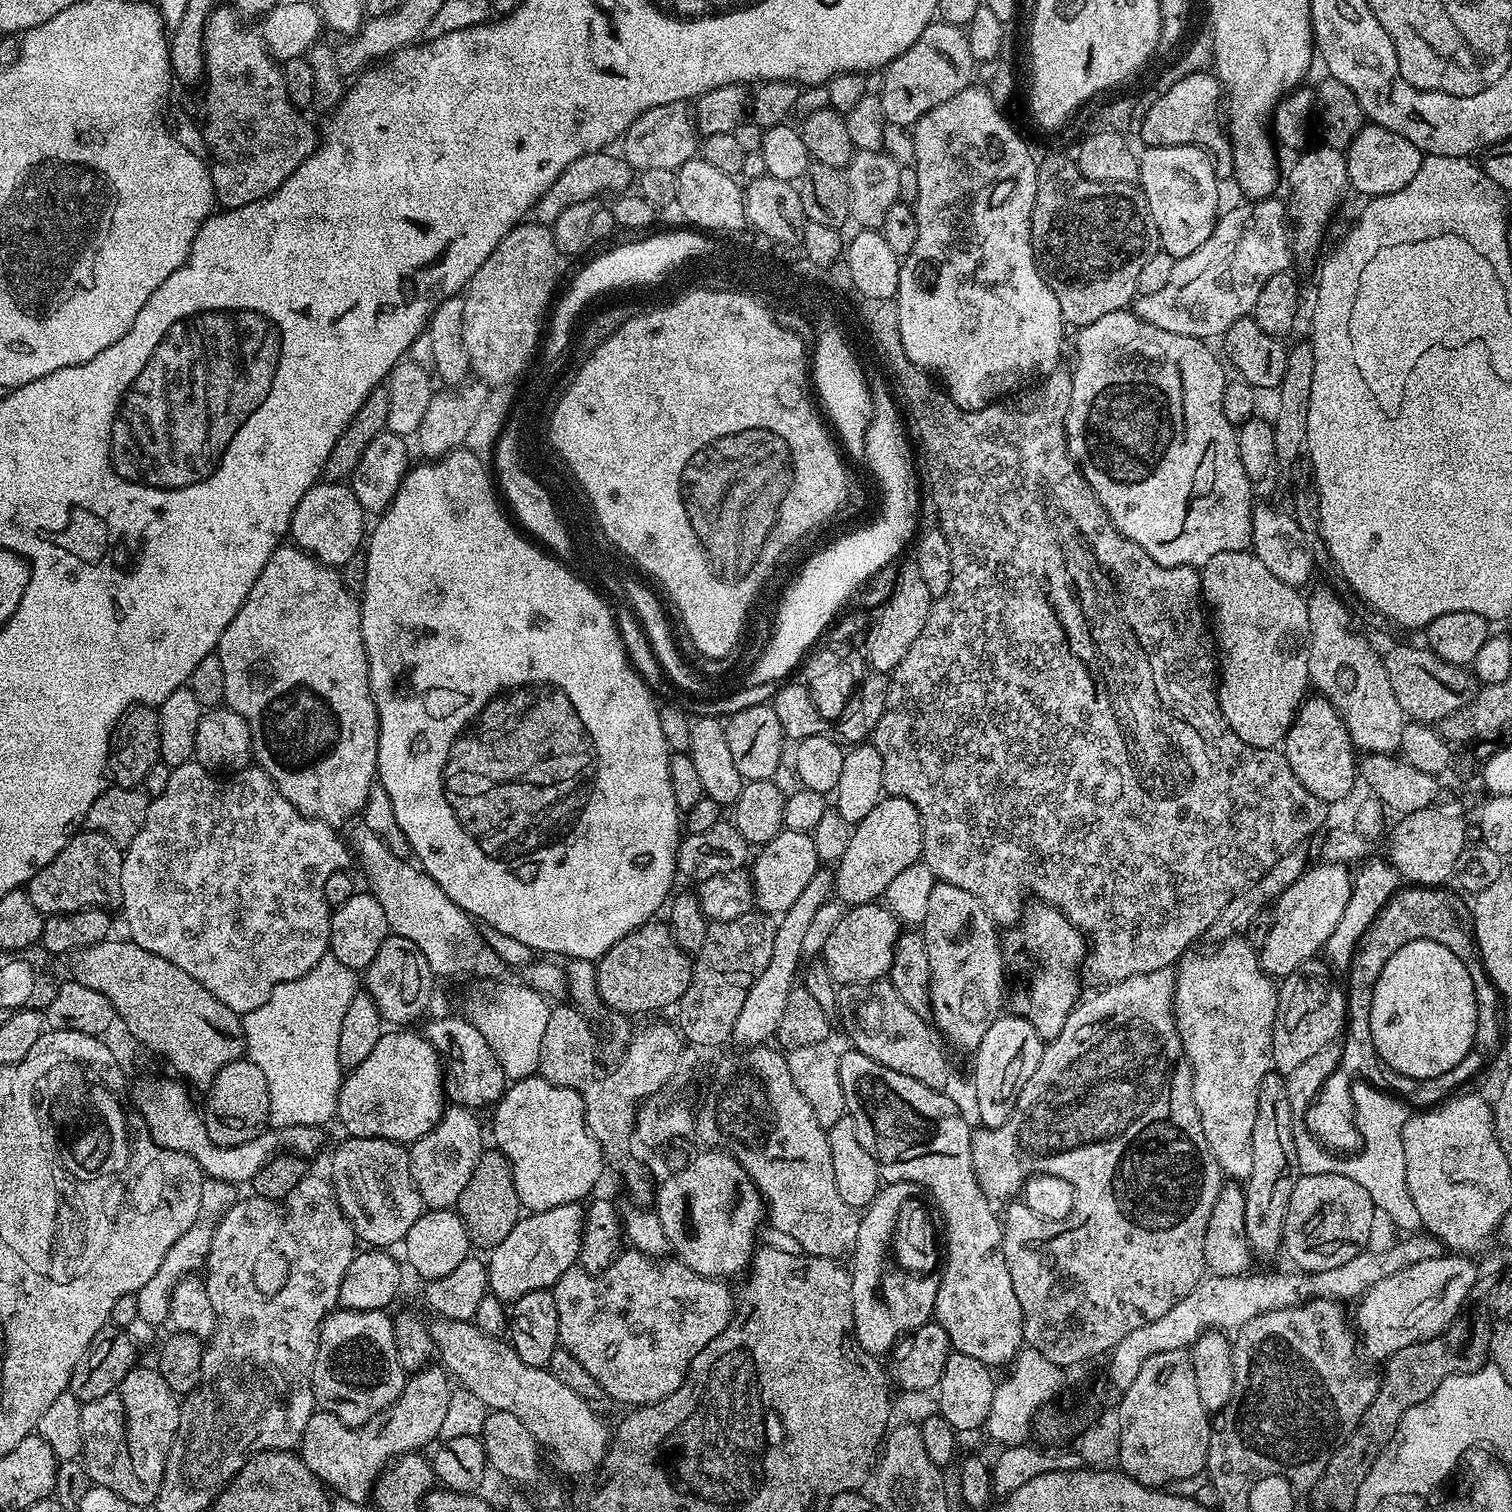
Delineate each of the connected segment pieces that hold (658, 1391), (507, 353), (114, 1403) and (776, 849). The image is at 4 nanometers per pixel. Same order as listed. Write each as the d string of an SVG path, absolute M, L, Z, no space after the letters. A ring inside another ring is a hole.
M635 1250L621 1251L604 1272L593 1274L574 1266L550 1289L558 1310L560 1347L582 1362L605 1397L627 1406L653 1404L682 1386L692 1359L731 1322L734 1296L732 1300L732 1292L724 1284L723 1279L700 1276L679 1259L661 1262Z
M521 222L515 228L511 228L506 234L506 238L502 238L502 242L498 242L498 246L494 250L494 254L490 254L490 258L486 258L486 262L482 262L482 266L476 271L476 277L468 281L466 291L463 293L464 309L462 310L462 342L468 351L468 362L473 373L476 372L481 381L489 384L506 384L517 379L516 376L528 364L528 359L537 351L538 345L542 340L542 325L546 320L546 313L549 311L550 305L553 303L554 294L552 291L556 288L556 275L560 272L560 262L562 262L562 255L555 248L554 238L552 237L551 227L535 222Z
M137 1366L110 1390L110 1394L102 1394L102 1398L89 1400L82 1407L82 1463L91 1483L98 1488L114 1490L126 1502L134 1502L145 1506L155 1505L160 1487L164 1481L166 1458L172 1449L172 1443L180 1421L180 1405L177 1393L166 1386L166 1378L155 1367Z
M784 828L769 844L755 853L750 864L754 904L761 912L783 914L798 899L798 894L810 883L810 878L822 864L811 835Z

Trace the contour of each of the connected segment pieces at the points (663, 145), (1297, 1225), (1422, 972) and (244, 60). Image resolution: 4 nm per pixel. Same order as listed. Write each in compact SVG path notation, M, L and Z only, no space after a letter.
M685 101L666 102L666 106L654 106L646 110L624 131L622 158L637 173L646 170L675 170L698 152L698 133L694 112Z
M1330 1170L1318 1174L1304 1174L1290 1194L1290 1202L1284 1219L1283 1251L1293 1260L1301 1272L1334 1270L1342 1262L1350 1262L1369 1247L1372 1223L1378 1217L1378 1209L1370 1194L1358 1186L1354 1178L1334 1174Z
M1429 940L1406 942L1385 960L1376 985L1370 988L1370 1034L1382 1062L1415 1080L1454 1070L1476 1037L1476 995L1470 970L1458 954Z
M231 6L213 7L206 26L204 27L204 75L202 77L204 84L204 120L202 116L202 127L204 129L204 146L207 155L212 155L210 159L210 171L212 174L212 185L214 186L214 194L216 195L216 204L221 209L237 208L238 206L246 206L255 200L261 200L269 196L271 192L276 192L278 186L282 186L282 182L286 182L286 178L290 178L290 174L294 174L294 170L298 170L298 166L302 166L302 162L306 162L306 158L312 156L318 143L318 132L312 129L310 121L304 117L305 113L291 103L288 98L287 86L284 81L283 67L277 61L273 60L267 48L264 47L264 37L260 35L255 27L243 28L240 25L242 21L241 13L237 12Z

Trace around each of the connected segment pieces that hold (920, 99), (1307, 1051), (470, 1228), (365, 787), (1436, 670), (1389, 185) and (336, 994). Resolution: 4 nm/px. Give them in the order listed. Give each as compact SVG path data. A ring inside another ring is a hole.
M943 22L928 24L926 30L922 30L922 34L918 34L918 42L914 42L914 46L910 46L910 50L906 50L898 58L894 58L883 69L884 85L878 89L878 95L882 102L885 121L889 125L915 126L923 116L927 116L930 110L942 106L973 83L972 67L974 67L974 61L970 54L968 34L961 25Z
M1313 958L1283 977L1272 1023L1272 1067L1275 1071L1287 1074L1298 1070L1298 1066L1314 1058L1318 1050L1341 1039L1346 1023L1346 992L1336 985L1332 975L1333 969L1323 959Z
M486 1150L470 1174L470 1182L462 1190L455 1211L460 1213L473 1245L481 1244L485 1250L499 1246L522 1217L518 1190L514 1190L514 1174L510 1162L498 1150Z
M281 546L270 554L270 562L262 566L262 574L258 574L258 582L254 582L254 590L246 594L246 602L234 614L230 626L222 634L218 645L218 655L222 658L222 675L226 677L226 694L224 704L232 708L246 722L250 728L252 739L253 761L278 786L282 798L290 802L304 816L314 816L318 820L325 820L327 824L340 826L346 820L363 813L364 804L373 784L377 783L376 763L378 762L378 714L376 703L370 690L368 677L368 659L362 642L360 629L360 601L353 593L346 590L344 580L335 567L326 565L320 560L309 556L307 552L295 546Z
M1396 644L1389 652L1383 653L1383 658L1394 698L1398 698L1398 706L1402 706L1409 721L1439 722L1472 701L1474 680L1469 669L1438 658L1427 646L1419 648L1416 644Z
M1365 123L1354 138L1354 142L1346 149L1348 161L1348 183L1353 189L1364 195L1364 198L1394 194L1394 190L1402 190L1414 174L1418 174L1418 166L1422 166L1425 153L1420 151L1414 142L1402 138L1394 130L1383 124Z
M329 954L323 956L318 966L314 966L302 978L274 986L270 998L266 998L258 1010L243 1013L246 1059L258 1066L266 1078L269 1087L268 1123L271 1127L308 1125L320 1128L337 1119L336 1107L342 1079L342 1069L338 1062L338 1034L342 1030L342 1018L357 991L357 973L342 966L338 958Z

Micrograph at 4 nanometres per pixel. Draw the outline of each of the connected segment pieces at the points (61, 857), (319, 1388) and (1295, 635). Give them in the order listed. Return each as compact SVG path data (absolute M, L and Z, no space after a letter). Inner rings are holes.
M91 830L77 831L69 838L66 846L34 878L30 878L26 891L30 902L41 916L64 916L83 908L119 909L122 898L122 862L124 854L121 845L110 842L102 834Z
M333 1310L320 1324L320 1341L318 1354L312 1367L312 1389L316 1395L316 1403L321 1409L334 1414L351 1428L366 1423L374 1414L386 1410L404 1393L406 1373L398 1362L398 1346L392 1329L392 1316L382 1312L349 1312Z
M1250 550L1214 554L1214 558L1199 569L1199 573L1202 600L1210 613L1210 632L1219 652L1218 695L1222 714L1230 730L1234 730L1242 742L1255 748L1276 748L1296 721L1296 712L1310 688L1308 601L1301 589L1286 586L1286 582L1274 578L1270 569L1258 562Z

